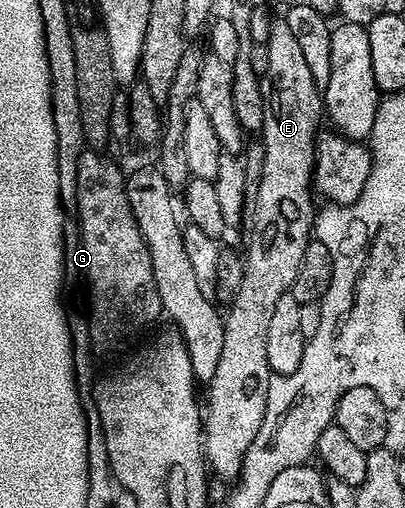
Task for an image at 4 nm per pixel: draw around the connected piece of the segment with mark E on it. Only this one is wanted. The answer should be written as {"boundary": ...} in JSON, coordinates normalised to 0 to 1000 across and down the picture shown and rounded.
{"boundary":[[[706,45],[667,51],[654,96],[659,128],[669,134],[669,183],[664,175],[649,217],[649,343],[640,348],[640,374],[630,380],[630,429],[620,435],[610,516],[600,522],[600,547],[580,569],[580,587],[560,608],[560,620],[556,616],[553,675],[526,746],[509,760],[511,789],[506,781],[506,819],[499,823],[506,906],[519,929],[560,951],[578,949],[600,929],[610,892],[642,866],[640,850],[654,844],[659,772],[674,748],[654,699],[654,657],[664,654],[664,626],[674,622],[674,604],[684,604],[684,589],[711,583],[723,549],[733,549],[733,526],[743,526],[743,502],[753,502],[753,486],[770,472],[773,437],[783,425],[780,406],[768,406],[768,380],[783,307],[778,260],[788,254],[788,230],[793,238],[802,222],[793,175],[773,163],[773,148],[763,132],[753,132],[743,96]]]}

